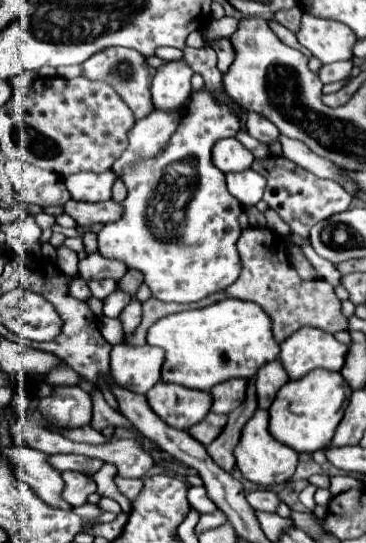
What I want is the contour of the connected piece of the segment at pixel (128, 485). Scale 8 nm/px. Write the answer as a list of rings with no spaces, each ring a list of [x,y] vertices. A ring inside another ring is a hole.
[[[116,475],[116,477],[114,477],[114,481],[116,481],[116,485],[118,485],[118,491],[120,491],[122,495],[126,495],[130,501],[132,501],[132,499],[136,499],[136,495],[140,493],[142,479],[124,479],[124,477]]]

